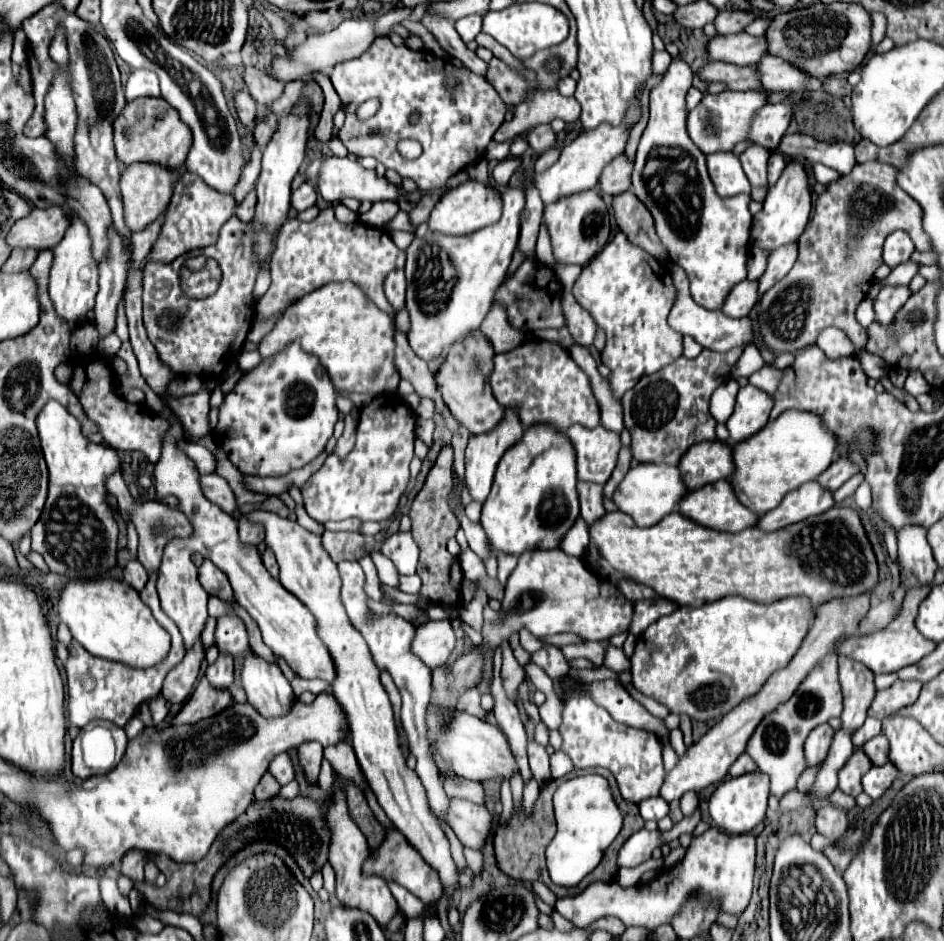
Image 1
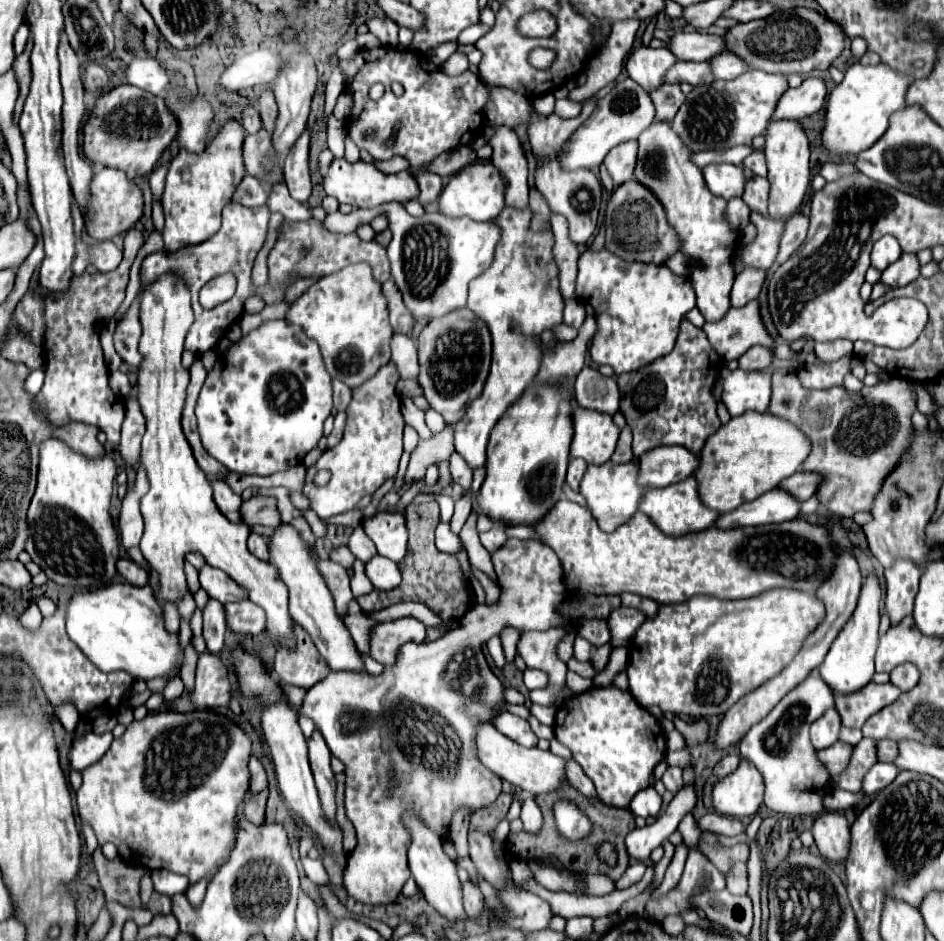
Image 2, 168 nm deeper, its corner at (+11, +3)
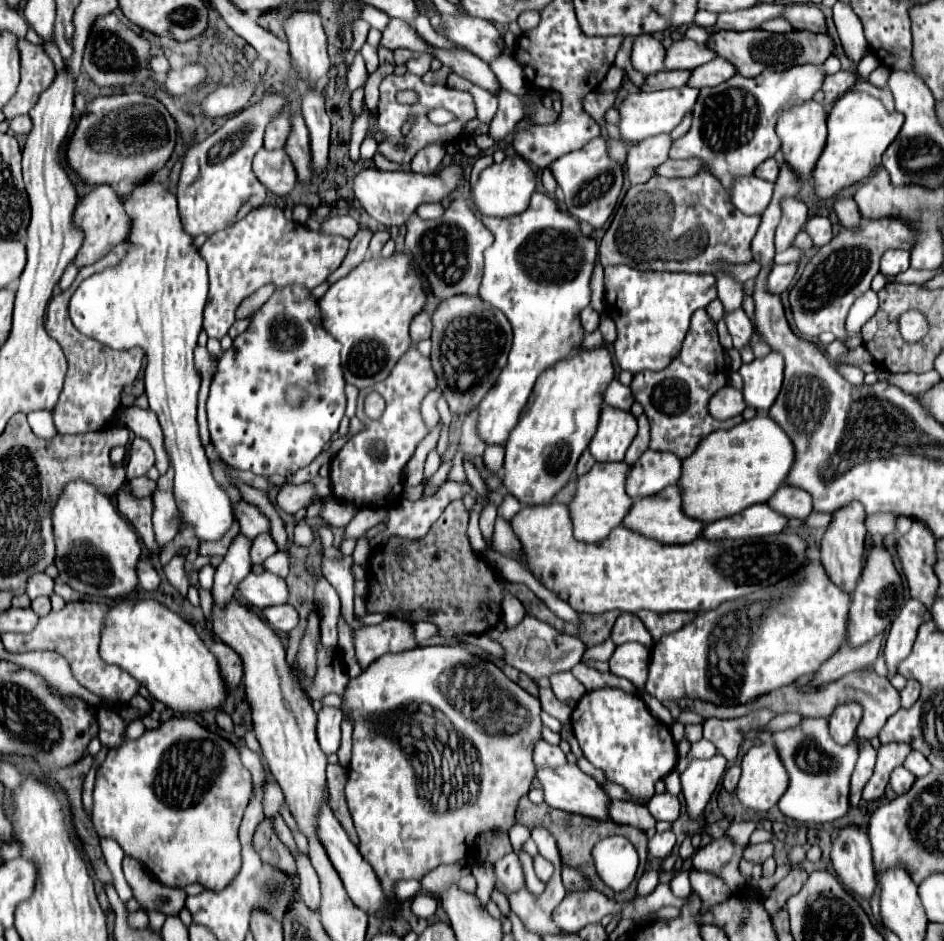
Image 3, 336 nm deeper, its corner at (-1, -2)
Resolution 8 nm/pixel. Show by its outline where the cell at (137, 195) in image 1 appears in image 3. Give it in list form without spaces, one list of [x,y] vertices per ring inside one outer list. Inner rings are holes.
[[[98,185],[94,187],[88,195],[84,195],[78,203],[76,203],[76,215],[74,215],[74,225],[82,229],[84,233],[84,241],[80,251],[76,253],[76,257],[72,259],[72,263],[76,267],[86,267],[96,263],[98,259],[102,259],[114,245],[122,243],[128,235],[128,215],[124,215],[122,209],[122,197],[116,195],[112,191],[112,187],[108,185]]]

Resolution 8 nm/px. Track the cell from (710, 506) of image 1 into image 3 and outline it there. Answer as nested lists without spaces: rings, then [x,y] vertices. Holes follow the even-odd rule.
[[[676,485],[666,487],[664,491],[652,495],[652,497],[644,497],[644,499],[636,499],[628,511],[628,515],[624,517],[622,525],[630,531],[638,531],[640,535],[654,539],[662,545],[682,545],[682,543],[690,543],[696,537],[700,537],[700,531],[704,527],[702,521],[690,519],[684,515],[682,507],[680,507],[680,489]]]

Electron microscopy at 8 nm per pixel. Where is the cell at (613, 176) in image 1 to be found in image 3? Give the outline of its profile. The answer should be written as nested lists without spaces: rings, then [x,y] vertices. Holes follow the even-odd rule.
[[[654,135],[640,141],[636,147],[628,151],[626,159],[626,177],[632,185],[648,181],[654,173],[654,167],[662,165],[668,159],[668,151],[672,147],[670,135]]]

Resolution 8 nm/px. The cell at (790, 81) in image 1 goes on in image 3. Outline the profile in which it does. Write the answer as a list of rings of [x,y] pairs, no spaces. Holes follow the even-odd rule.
[[[716,57],[716,59],[712,59],[712,61],[708,61],[708,63],[704,63],[704,65],[690,71],[688,87],[702,89],[702,87],[720,85],[720,83],[728,81],[734,73],[736,73],[736,69],[728,61]]]

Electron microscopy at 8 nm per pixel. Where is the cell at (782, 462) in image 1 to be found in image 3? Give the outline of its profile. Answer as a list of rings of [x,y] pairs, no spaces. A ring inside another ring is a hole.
[[[768,415],[742,421],[728,431],[714,431],[700,439],[692,457],[682,461],[682,475],[678,481],[682,509],[692,519],[712,523],[736,515],[750,505],[766,503],[784,483],[784,475],[788,475],[792,459],[792,441]]]

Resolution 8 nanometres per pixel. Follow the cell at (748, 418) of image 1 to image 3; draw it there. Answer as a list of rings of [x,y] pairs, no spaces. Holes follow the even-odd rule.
[[[770,351],[762,359],[754,359],[740,367],[744,379],[744,399],[748,407],[758,409],[760,413],[768,411],[782,387],[784,359],[778,351]]]

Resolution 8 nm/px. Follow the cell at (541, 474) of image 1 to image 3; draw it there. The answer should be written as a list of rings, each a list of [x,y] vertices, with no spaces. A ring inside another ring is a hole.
[[[606,347],[586,349],[554,363],[540,375],[518,425],[506,441],[504,485],[524,505],[544,505],[570,481],[576,461],[596,433],[602,391],[614,381],[612,355]]]

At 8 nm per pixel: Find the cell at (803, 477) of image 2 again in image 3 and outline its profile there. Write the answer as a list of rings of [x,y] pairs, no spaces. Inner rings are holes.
[[[782,485],[770,499],[768,505],[784,515],[786,519],[804,519],[812,511],[812,497],[806,491],[800,491],[798,487]]]

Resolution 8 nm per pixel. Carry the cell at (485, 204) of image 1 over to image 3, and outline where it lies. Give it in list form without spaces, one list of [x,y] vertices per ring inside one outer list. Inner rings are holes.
[[[506,155],[502,163],[492,163],[480,173],[480,179],[472,191],[474,191],[476,207],[480,213],[506,217],[506,215],[516,215],[526,211],[534,189],[536,189],[536,175],[532,167],[528,165],[528,161],[520,155]]]

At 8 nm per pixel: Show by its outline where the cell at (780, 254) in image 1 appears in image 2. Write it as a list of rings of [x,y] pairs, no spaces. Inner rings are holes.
[[[794,214],[786,224],[784,224],[784,232],[780,238],[780,248],[778,248],[778,256],[776,256],[776,266],[784,264],[792,252],[804,242],[806,238],[806,230],[808,230],[808,218],[804,214]]]

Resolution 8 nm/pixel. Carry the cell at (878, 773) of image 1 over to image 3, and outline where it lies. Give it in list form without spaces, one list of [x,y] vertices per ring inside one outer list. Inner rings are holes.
[[[896,767],[892,771],[892,777],[890,777],[890,785],[896,791],[896,795],[906,793],[914,785],[914,781],[916,781],[916,777],[908,769],[904,769],[904,767]]]

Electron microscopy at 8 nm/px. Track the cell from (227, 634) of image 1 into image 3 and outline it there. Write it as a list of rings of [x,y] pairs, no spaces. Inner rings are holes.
[[[276,605],[262,611],[262,617],[274,631],[292,631],[298,625],[298,611],[292,605]]]

